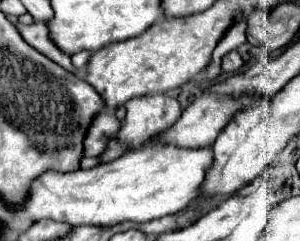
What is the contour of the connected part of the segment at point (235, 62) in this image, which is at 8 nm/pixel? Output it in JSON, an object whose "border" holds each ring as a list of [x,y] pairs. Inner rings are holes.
{"border":[[[231,51],[231,53],[227,53],[227,55],[223,57],[223,63],[221,63],[223,71],[227,71],[227,73],[233,73],[233,71],[237,71],[241,65],[243,65],[243,59],[241,59],[241,55],[239,55],[237,51]]]}

